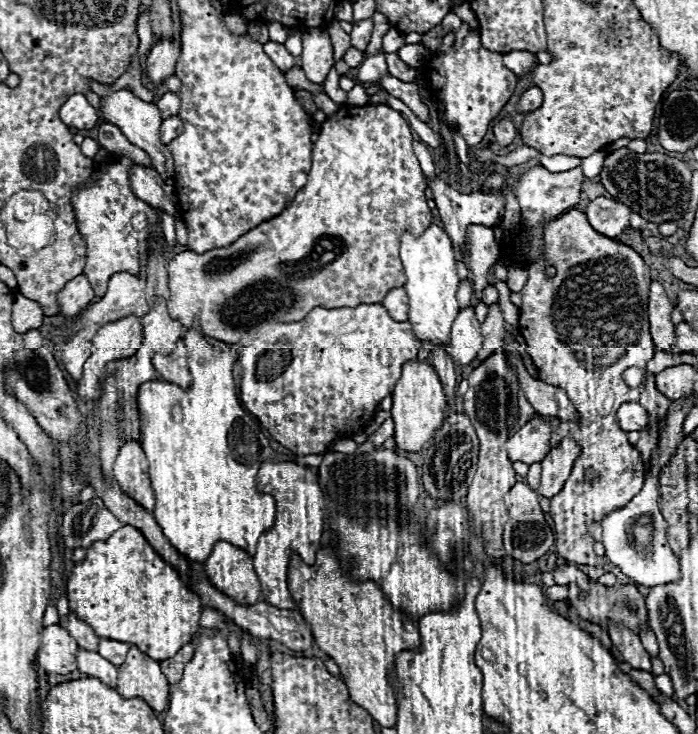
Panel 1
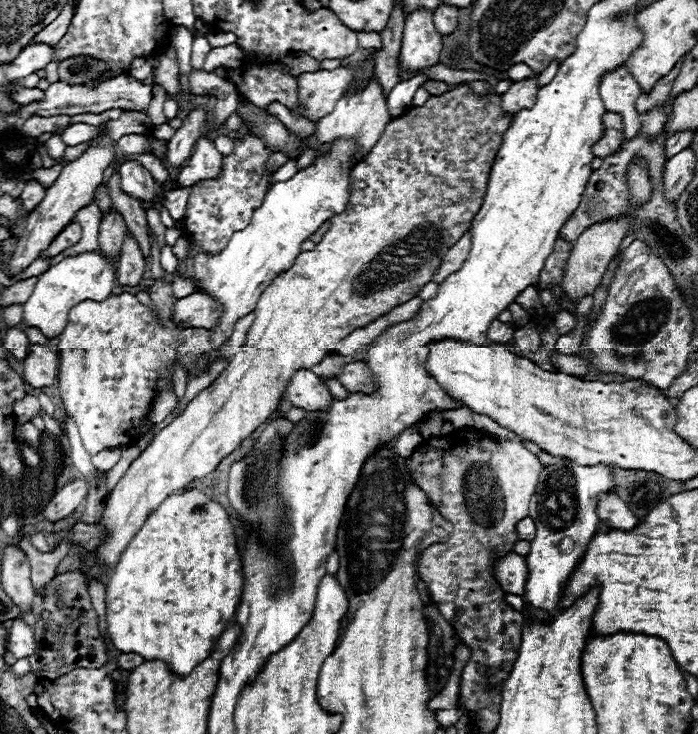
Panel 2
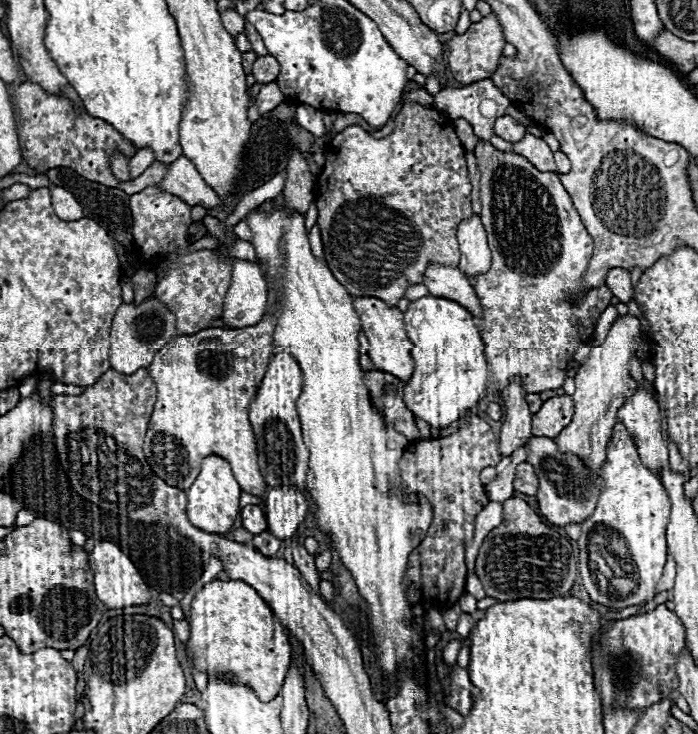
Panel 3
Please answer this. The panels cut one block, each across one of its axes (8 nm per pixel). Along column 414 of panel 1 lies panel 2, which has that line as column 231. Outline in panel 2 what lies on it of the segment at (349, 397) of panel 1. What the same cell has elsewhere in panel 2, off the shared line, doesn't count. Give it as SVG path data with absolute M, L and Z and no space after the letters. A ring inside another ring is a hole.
M154 280L148 294L154 310L160 314L160 322L156 322L152 312L140 304L134 294L122 292L112 294L104 302L86 300L76 304L60 334L58 390L64 410L74 418L88 454L136 442L136 428L152 400L158 398L158 380L170 374L172 364L180 360L186 370L194 370L194 362L200 354L212 352L214 358L232 358L244 346L246 334L254 322L254 314L240 318L224 348L214 352L210 350L208 330L178 328L168 318L176 302L169 281Z

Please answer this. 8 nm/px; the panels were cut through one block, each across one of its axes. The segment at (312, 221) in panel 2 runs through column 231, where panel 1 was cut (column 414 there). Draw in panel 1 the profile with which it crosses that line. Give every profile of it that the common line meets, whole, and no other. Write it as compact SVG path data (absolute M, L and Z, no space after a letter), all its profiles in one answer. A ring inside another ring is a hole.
M432 224L420 236L404 234L400 258L402 258L406 278L408 278L404 288L410 298L410 322L412 322L412 330L416 338L420 342L430 342L432 350L436 350L438 346L446 346L446 354L450 354L452 352L448 346L450 328L460 310L458 300L456 300L460 278L456 274L456 258L454 258L454 250L452 250L448 234L436 224Z

